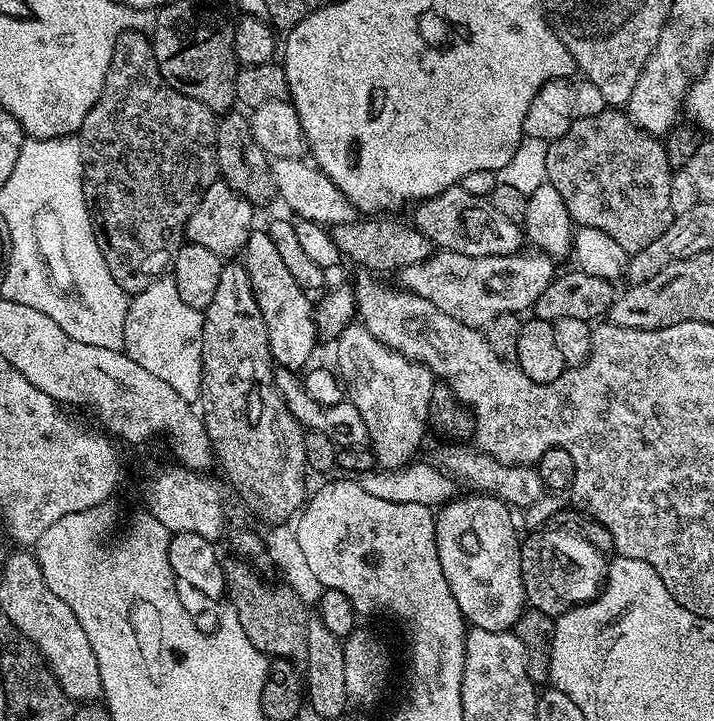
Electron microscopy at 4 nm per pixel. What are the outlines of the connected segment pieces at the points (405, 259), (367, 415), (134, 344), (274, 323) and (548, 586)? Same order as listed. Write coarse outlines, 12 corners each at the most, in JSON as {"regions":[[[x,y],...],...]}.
{"regions":[[[411,223],[331,225],[341,257],[368,274],[399,273],[432,255]],[[359,322],[335,371],[381,469],[413,463],[434,383]],[[165,274],[129,301],[123,351],[194,404],[203,313]],[[267,231],[242,249],[269,357],[303,369],[318,341],[314,304]],[[560,512],[523,537],[524,599],[558,617],[596,599],[604,524]]]}

